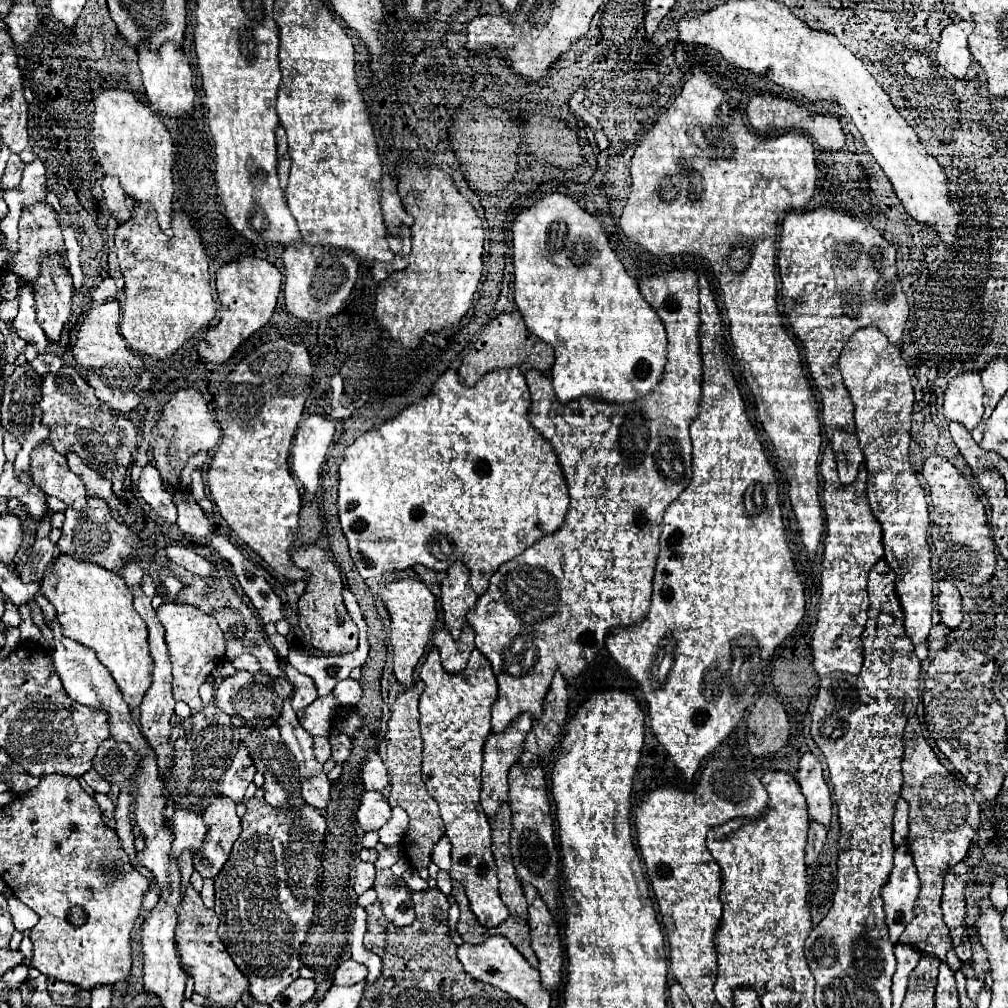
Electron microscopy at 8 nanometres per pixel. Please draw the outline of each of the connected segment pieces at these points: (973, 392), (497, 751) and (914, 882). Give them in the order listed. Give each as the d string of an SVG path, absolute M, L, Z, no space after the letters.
M967 372L949 382L945 390L945 416L951 422L963 424L969 432L983 416L983 384L977 372Z
M523 714L523 718L517 718L503 734L489 734L483 750L483 774L481 774L481 806L487 814L487 818L493 818L499 812L499 806L503 802L509 802L509 784L507 774L511 766L515 766L521 758L525 736L531 732L533 718L529 714Z
M903 844L895 850L895 866L889 882L883 886L883 902L891 942L897 942L905 926L911 922L919 892L921 882L917 876L917 868L913 864L907 844Z

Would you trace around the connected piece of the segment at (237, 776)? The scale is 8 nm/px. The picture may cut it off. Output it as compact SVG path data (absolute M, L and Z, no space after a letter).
M241 742L241 744L239 744L239 750L237 750L237 754L235 754L235 758L233 758L231 768L229 768L227 774L223 776L221 794L233 798L235 802L241 802L243 796L245 796L247 786L253 782L255 772L257 772L257 770L255 770L253 758L249 756L249 750L247 750L245 742Z

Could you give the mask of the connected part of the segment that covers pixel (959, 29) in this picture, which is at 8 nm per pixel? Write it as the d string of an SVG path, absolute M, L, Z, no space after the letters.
M961 20L951 26L945 26L941 32L941 42L937 46L937 60L955 78L965 78L967 68L971 64L971 52L967 46L971 30L973 22Z

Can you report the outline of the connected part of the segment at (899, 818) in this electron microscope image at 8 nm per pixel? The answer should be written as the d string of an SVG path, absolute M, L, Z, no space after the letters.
M899 798L897 806L895 806L895 820L893 820L893 842L895 842L895 846L899 846L907 840L907 834L909 834L907 812L909 812L909 804L903 798Z

